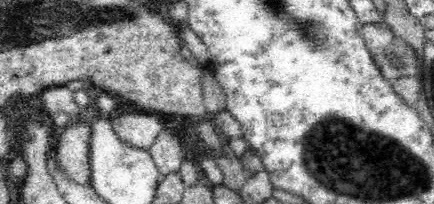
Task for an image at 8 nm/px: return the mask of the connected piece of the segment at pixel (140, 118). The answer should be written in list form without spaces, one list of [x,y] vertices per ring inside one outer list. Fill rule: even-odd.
[[[120,114],[110,120],[114,134],[124,146],[150,150],[156,144],[156,138],[162,134],[164,124],[156,116],[146,114]]]

